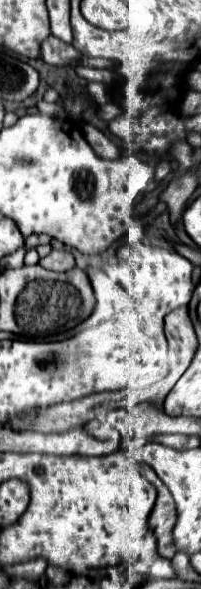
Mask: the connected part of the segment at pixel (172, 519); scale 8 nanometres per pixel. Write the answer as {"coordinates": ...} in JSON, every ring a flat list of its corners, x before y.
{"coordinates":[[139,465,139,472,155,485,159,491,159,499,155,505,155,511,151,515,151,527,159,539,159,553,163,557,173,557,177,553,177,547,173,543,173,527,177,523,177,509,175,509,175,501,171,497,171,491,167,489,167,485,163,485,155,472,147,465]]}

